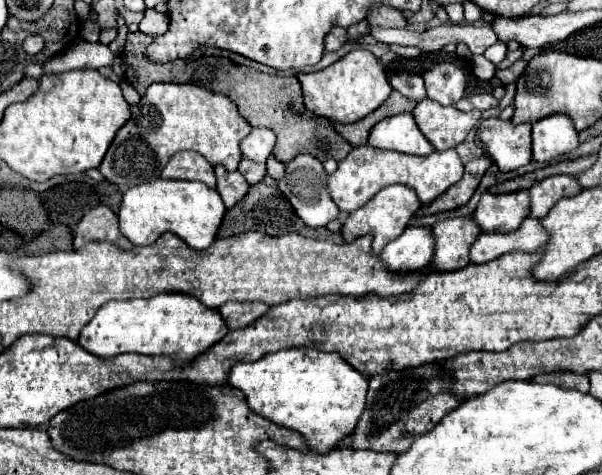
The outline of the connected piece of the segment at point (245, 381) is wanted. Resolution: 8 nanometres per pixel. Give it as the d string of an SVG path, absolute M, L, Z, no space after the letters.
M288 348L266 354L258 362L238 362L230 372L228 384L244 392L248 406L254 412L260 412L274 424L298 432L308 448L316 452L330 452L346 434L354 432L364 412L368 392L368 380L360 372L350 368L350 364L346 364L336 352L320 352L312 348Z

